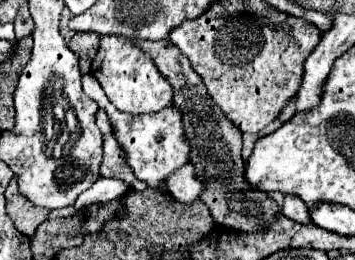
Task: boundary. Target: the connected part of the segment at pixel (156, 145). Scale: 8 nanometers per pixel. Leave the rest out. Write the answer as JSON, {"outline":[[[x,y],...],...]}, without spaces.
{"outline":[[[92,74],[82,76],[82,90],[96,100],[96,104],[108,114],[108,120],[112,124],[114,138],[118,140],[120,150],[126,156],[126,164],[132,168],[134,176],[142,182],[146,182],[150,188],[160,188],[162,180],[174,172],[178,166],[188,164],[188,146],[182,138],[182,120],[178,118],[178,110],[174,106],[168,106],[166,110],[160,110],[156,114],[126,114],[120,112],[104,94],[102,86]]]}

